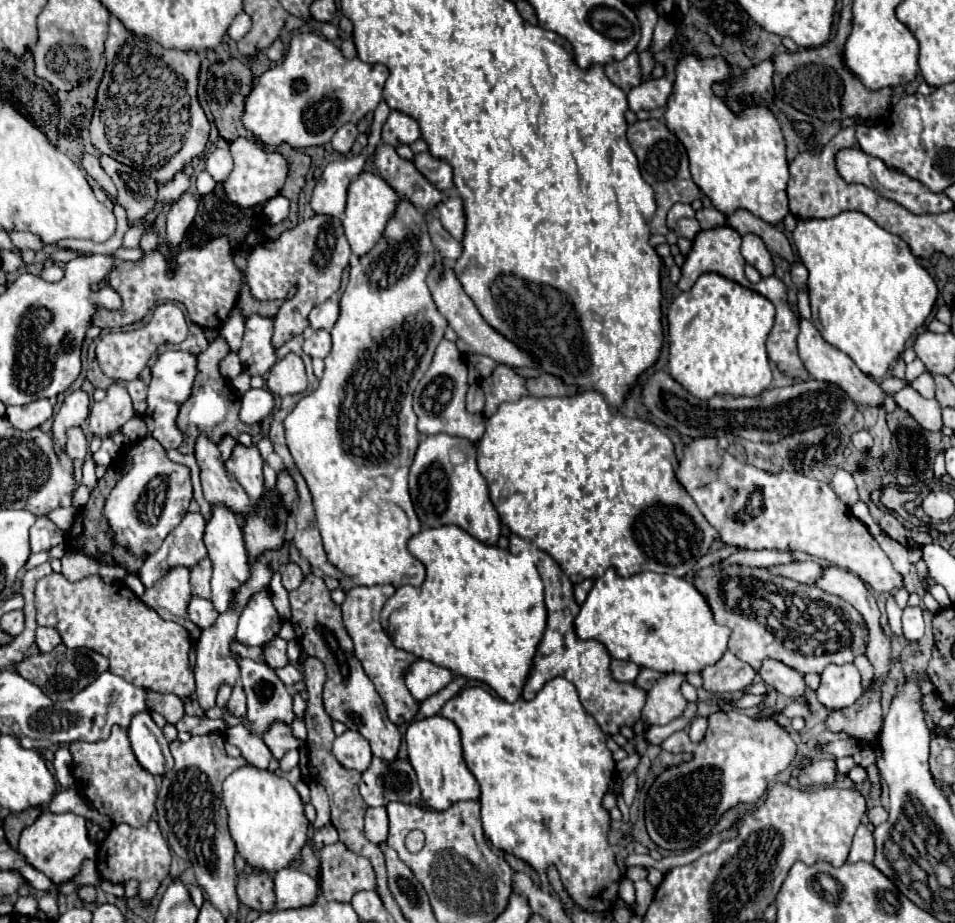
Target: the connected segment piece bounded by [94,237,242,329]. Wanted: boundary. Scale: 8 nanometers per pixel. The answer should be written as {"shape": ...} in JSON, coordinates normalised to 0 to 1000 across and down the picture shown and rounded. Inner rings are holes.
{"shape":[[[226,257],[216,263],[212,270],[195,270],[182,278],[184,296],[178,300],[178,283],[163,270],[163,265],[147,265],[153,272],[153,278],[147,283],[128,283],[115,294],[113,307],[128,320],[128,337],[103,337],[98,352],[126,356],[149,348],[155,337],[170,326],[193,328],[199,348],[207,350],[214,356],[226,356],[241,339],[249,326],[253,311],[251,294],[247,291],[241,274],[241,263],[237,257]],[[165,272],[165,278],[161,274]]]}

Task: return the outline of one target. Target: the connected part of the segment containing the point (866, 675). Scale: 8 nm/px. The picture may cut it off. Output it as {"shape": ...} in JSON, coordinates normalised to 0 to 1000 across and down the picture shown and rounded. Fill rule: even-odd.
{"shape":[[[903,710],[903,712],[896,712],[894,720],[898,723],[898,727],[901,727],[901,731],[903,731],[903,744],[905,744],[905,749],[909,749],[909,744],[911,744],[913,738],[915,738],[915,723],[913,723],[913,718],[909,716],[907,710]]]}

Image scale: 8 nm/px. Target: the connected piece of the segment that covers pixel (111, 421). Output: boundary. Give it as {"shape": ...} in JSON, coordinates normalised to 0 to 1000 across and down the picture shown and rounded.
{"shape":[[[119,415],[111,424],[111,432],[105,437],[96,437],[94,441],[94,467],[103,473],[115,473],[121,465],[126,465],[132,456],[140,452],[138,434],[132,421],[126,415]]]}

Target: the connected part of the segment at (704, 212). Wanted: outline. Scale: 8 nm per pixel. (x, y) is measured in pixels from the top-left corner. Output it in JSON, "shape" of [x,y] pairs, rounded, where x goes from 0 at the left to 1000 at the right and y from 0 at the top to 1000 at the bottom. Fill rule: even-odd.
{"shape":[[[748,224],[733,226],[729,231],[729,237],[731,237],[731,242],[733,242],[735,248],[748,248],[748,246],[756,246],[760,242],[760,235],[754,229],[750,229]]]}

